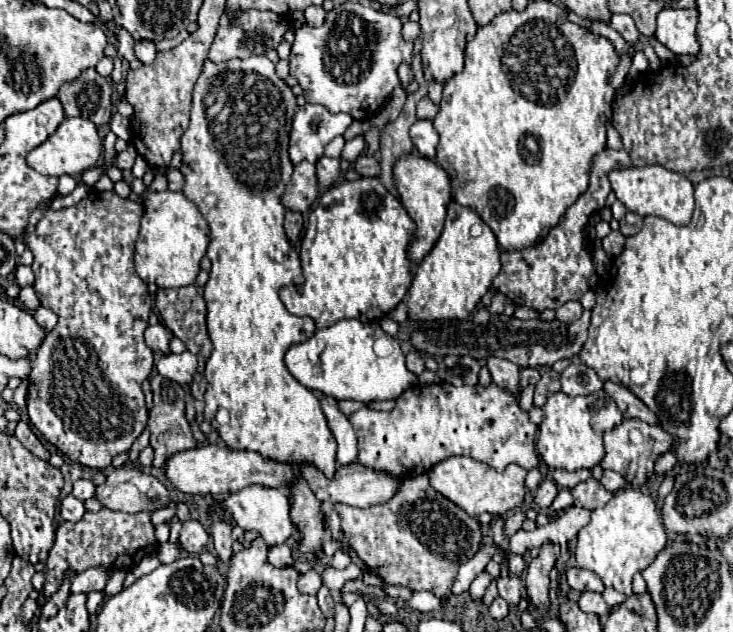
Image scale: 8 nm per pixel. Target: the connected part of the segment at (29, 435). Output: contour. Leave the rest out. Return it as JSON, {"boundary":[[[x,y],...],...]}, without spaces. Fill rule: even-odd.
{"boundary":[[[18,421],[14,435],[16,435],[16,439],[18,439],[26,449],[30,449],[36,457],[40,457],[40,459],[44,459],[44,461],[48,461],[48,459],[50,459],[48,449],[40,443],[40,439],[34,435],[34,431],[30,429],[30,425],[28,425],[28,423]]]}

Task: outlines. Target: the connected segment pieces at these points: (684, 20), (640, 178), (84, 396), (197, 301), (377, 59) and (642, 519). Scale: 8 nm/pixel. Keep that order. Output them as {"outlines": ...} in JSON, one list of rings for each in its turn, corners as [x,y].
{"outlines":[[[[666,7],[658,15],[656,37],[676,55],[696,55],[700,45],[696,41],[696,9]]],[[[646,165],[646,167],[628,167],[610,171],[610,183],[616,197],[626,205],[628,211],[638,213],[642,217],[656,215],[674,225],[688,225],[694,211],[694,187],[686,175],[670,171],[662,165]]],[[[92,189],[80,203],[54,211],[44,209],[42,219],[32,233],[22,233],[21,239],[34,253],[32,271],[36,275],[34,291],[40,305],[58,315],[56,327],[46,335],[36,351],[32,371],[28,375],[28,415],[32,425],[74,463],[90,469],[106,469],[112,459],[132,447],[144,431],[148,409],[142,393],[142,381],[154,369],[152,349],[144,343],[148,315],[152,305],[146,305],[146,283],[132,267],[134,241],[140,231],[144,207],[136,201],[122,199],[114,191]]],[[[194,285],[192,287],[180,287],[180,289],[160,289],[158,295],[156,295],[156,307],[160,311],[160,317],[162,317],[164,325],[176,337],[180,337],[186,343],[190,353],[194,353],[198,357],[198,373],[196,373],[194,381],[198,383],[198,389],[204,395],[208,383],[206,383],[206,379],[202,379],[204,375],[200,371],[202,371],[202,367],[206,365],[206,361],[208,361],[208,357],[212,353],[212,341],[210,341],[208,331],[206,331],[206,303],[204,303],[200,291]]],[[[342,3],[326,13],[320,27],[302,25],[290,49],[290,75],[298,79],[308,103],[324,105],[332,113],[348,113],[354,119],[372,119],[400,85],[396,67],[412,61],[412,43],[402,39],[398,17],[364,7]]],[[[626,487],[614,493],[614,497],[600,509],[592,511],[592,519],[578,533],[576,563],[594,571],[606,587],[612,587],[624,595],[632,593],[632,577],[644,571],[656,555],[666,547],[666,531],[650,495]]]]}

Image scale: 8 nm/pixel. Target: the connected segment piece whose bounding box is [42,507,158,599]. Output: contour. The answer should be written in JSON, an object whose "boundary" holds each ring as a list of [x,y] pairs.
{"boundary":[[[106,507],[100,509],[98,513],[84,513],[84,517],[76,523],[62,523],[56,529],[54,537],[54,547],[48,553],[46,559],[46,583],[44,583],[44,597],[50,599],[62,585],[64,573],[72,571],[82,573],[90,567],[102,567],[102,569],[132,569],[138,565],[144,555],[152,555],[158,551],[158,541],[154,537],[154,527],[150,523],[148,511],[142,513],[120,513],[120,511],[108,511]]]}

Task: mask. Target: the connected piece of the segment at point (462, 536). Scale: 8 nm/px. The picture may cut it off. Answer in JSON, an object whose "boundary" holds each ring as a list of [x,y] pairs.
{"boundary":[[[428,475],[406,479],[402,483],[402,489],[388,503],[368,507],[368,509],[358,509],[358,507],[338,503],[334,509],[340,513],[342,519],[344,541],[350,547],[354,547],[358,557],[368,565],[370,573],[380,575],[388,585],[406,585],[412,591],[432,591],[440,601],[450,599],[452,595],[450,589],[458,577],[460,565],[472,559],[482,545],[480,521],[476,517],[470,517],[464,509],[454,505],[438,491],[434,491],[430,487]]]}

